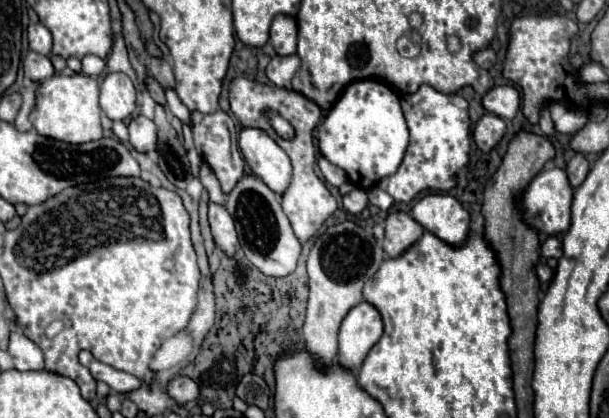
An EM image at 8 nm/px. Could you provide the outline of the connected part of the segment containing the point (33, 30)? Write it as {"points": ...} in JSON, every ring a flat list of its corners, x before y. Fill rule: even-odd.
{"points":[[31,23,29,25,29,47,41,55,51,53,51,31,43,27,41,23]]}

